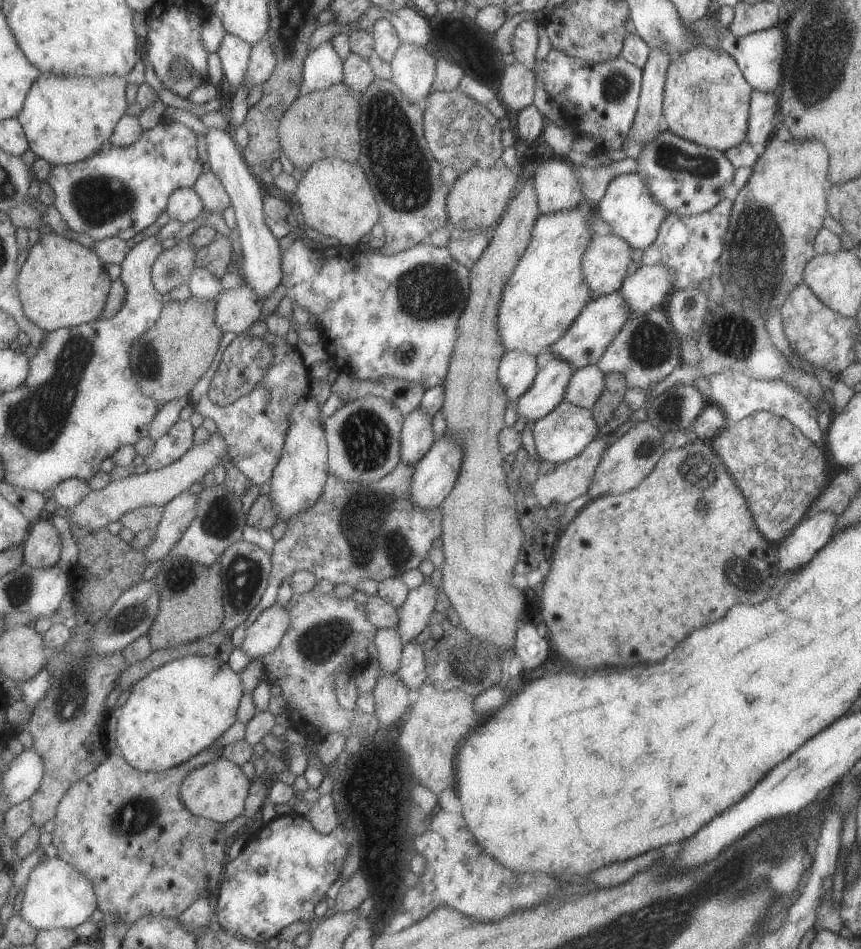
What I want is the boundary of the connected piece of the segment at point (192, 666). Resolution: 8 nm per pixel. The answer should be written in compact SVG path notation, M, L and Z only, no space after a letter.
M191 655L155 669L142 678L118 715L116 742L118 752L123 754L131 766L148 772L166 771L179 766L215 744L225 730L235 721L237 704L241 698L239 676L217 657Z

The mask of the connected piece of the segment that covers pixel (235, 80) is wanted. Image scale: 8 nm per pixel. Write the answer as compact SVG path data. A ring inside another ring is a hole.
M226 34L221 40L218 54L221 58L223 74L233 88L243 86L248 72L249 45L237 35Z

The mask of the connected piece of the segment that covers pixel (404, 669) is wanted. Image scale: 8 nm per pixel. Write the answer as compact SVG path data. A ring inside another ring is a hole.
M415 641L402 645L398 677L406 684L408 690L418 688L427 681L423 644Z

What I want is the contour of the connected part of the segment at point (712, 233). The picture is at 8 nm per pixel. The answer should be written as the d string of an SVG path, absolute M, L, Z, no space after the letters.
M723 198L713 208L694 215L667 214L659 225L655 240L642 250L639 264L667 267L674 276L673 290L698 286L701 280L712 276L712 266L717 264L722 253L732 206L730 199Z

